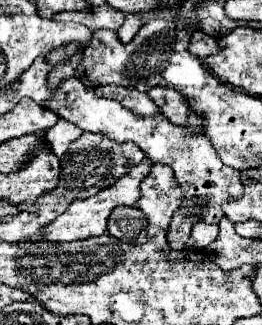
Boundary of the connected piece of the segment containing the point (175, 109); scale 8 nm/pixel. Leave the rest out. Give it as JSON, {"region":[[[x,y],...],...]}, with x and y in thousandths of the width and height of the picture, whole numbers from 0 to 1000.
{"region":[[[595,268],[565,280],[573,305],[603,323],[611,348],[656,372],[664,385],[702,385],[702,372],[718,366],[718,323],[710,311],[687,298],[687,286],[672,286],[664,274],[626,274],[626,268]]]}

